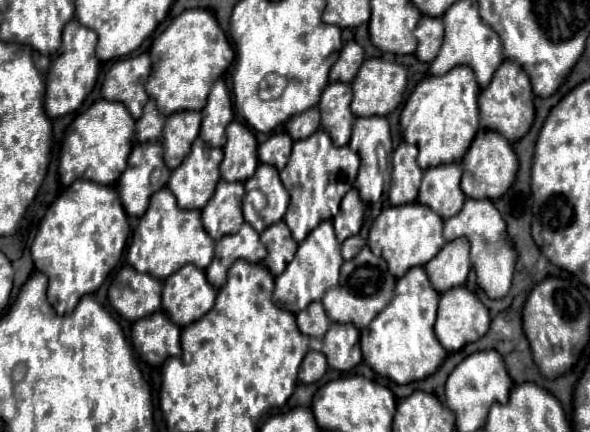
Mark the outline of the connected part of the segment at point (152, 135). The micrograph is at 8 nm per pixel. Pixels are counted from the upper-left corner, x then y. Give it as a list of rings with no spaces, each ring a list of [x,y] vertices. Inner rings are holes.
[[[150,98],[144,106],[142,118],[136,122],[137,140],[140,140],[140,142],[160,140],[162,138],[162,124],[164,124],[164,116],[158,112],[156,102]]]

